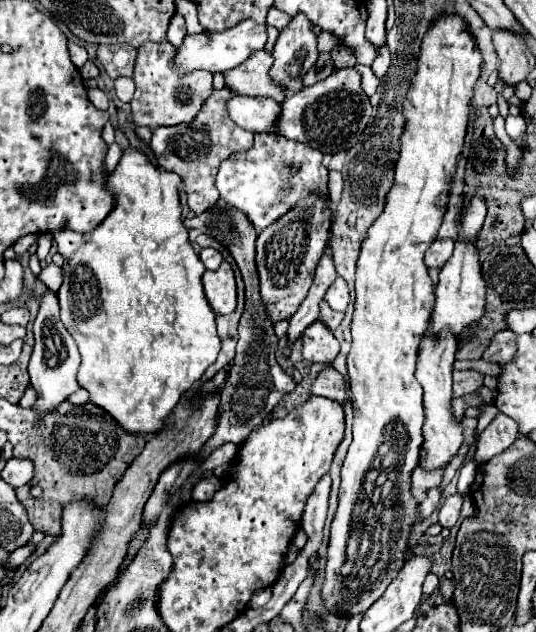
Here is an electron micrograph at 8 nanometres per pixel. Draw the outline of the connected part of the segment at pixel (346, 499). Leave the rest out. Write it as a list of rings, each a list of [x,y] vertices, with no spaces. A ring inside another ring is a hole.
[[[441,16],[441,20],[437,20],[437,24],[433,24],[433,28],[429,30],[429,36],[425,36],[423,40],[417,76],[403,104],[407,128],[401,136],[401,152],[395,166],[395,184],[387,196],[383,214],[369,228],[367,238],[363,240],[361,246],[361,256],[357,260],[357,278],[355,278],[357,298],[355,298],[355,312],[351,322],[353,342],[347,354],[351,404],[353,404],[353,442],[349,446],[347,458],[341,468],[339,506],[331,522],[327,562],[325,562],[325,582],[321,586],[323,606],[329,614],[353,616],[365,612],[397,578],[399,570],[405,564],[405,550],[411,536],[411,526],[423,520],[417,512],[419,502],[411,494],[411,474],[417,468],[417,462],[427,472],[445,468],[463,444],[463,424],[455,420],[451,412],[451,400],[453,400],[451,372],[453,372],[457,348],[453,348],[453,340],[441,340],[437,348],[433,348],[433,340],[429,340],[427,328],[429,328],[429,308],[433,308],[433,284],[427,274],[423,254],[437,238],[437,230],[445,214],[447,190],[457,166],[457,158],[463,150],[467,122],[469,122],[469,100],[473,96],[473,88],[479,78],[479,72],[481,72],[481,52],[477,52],[473,38],[465,32],[465,24],[461,24],[457,16]],[[419,344],[421,344],[421,356],[417,364]],[[421,396],[425,408],[425,424],[423,424]]]

